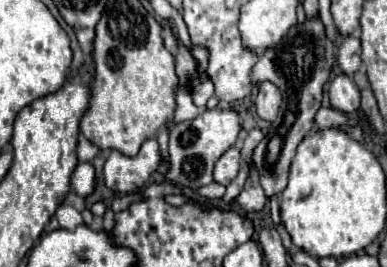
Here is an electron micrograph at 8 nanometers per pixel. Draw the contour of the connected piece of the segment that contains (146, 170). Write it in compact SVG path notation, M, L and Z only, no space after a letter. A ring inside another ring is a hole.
M150 138L142 144L140 152L130 158L118 150L112 150L104 164L104 180L106 186L120 194L138 192L148 178L160 166L160 150L156 138Z

